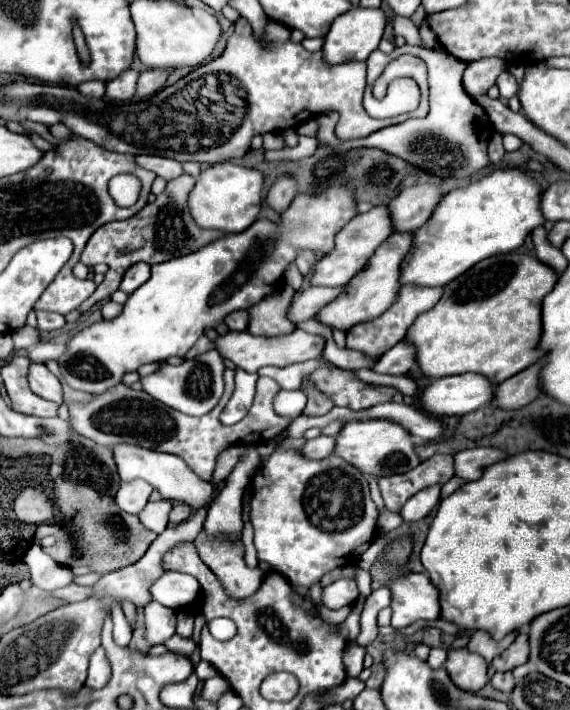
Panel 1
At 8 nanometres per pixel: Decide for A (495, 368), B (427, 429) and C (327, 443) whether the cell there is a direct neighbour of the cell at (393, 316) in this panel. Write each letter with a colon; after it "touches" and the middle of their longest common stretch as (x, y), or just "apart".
A: touches (422, 313)
B: apart
C: apart

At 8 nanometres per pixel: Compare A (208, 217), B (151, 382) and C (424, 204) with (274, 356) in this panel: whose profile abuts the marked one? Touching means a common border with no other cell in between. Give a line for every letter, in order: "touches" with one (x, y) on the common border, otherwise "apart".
A: apart
B: touches (219, 353)
C: apart

